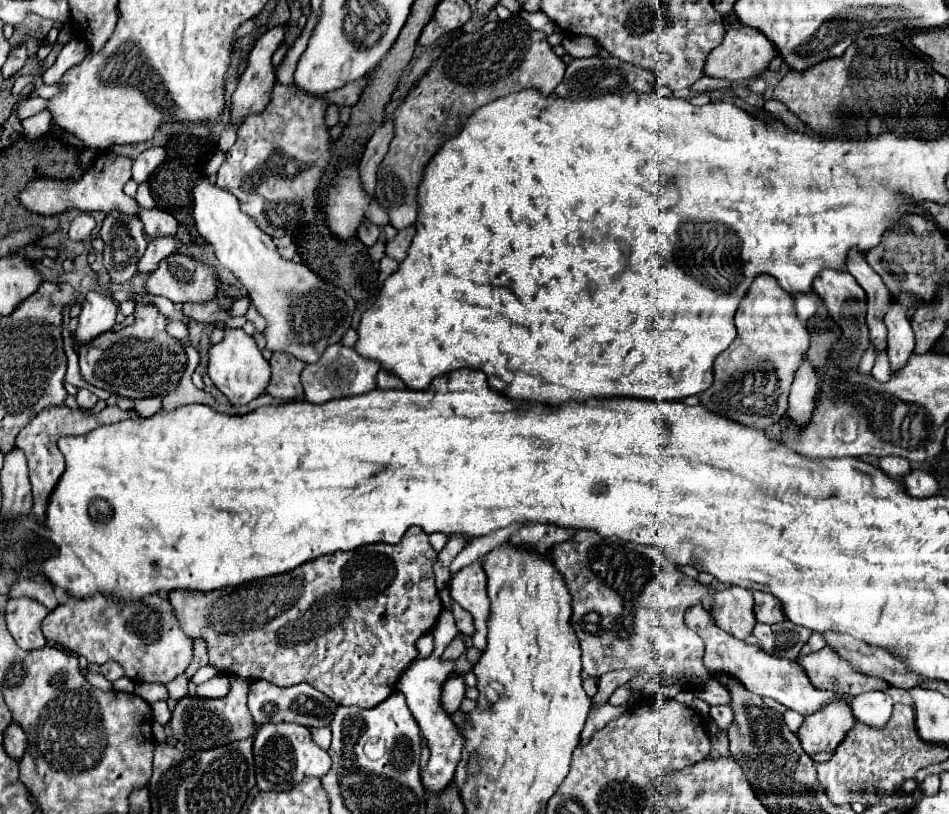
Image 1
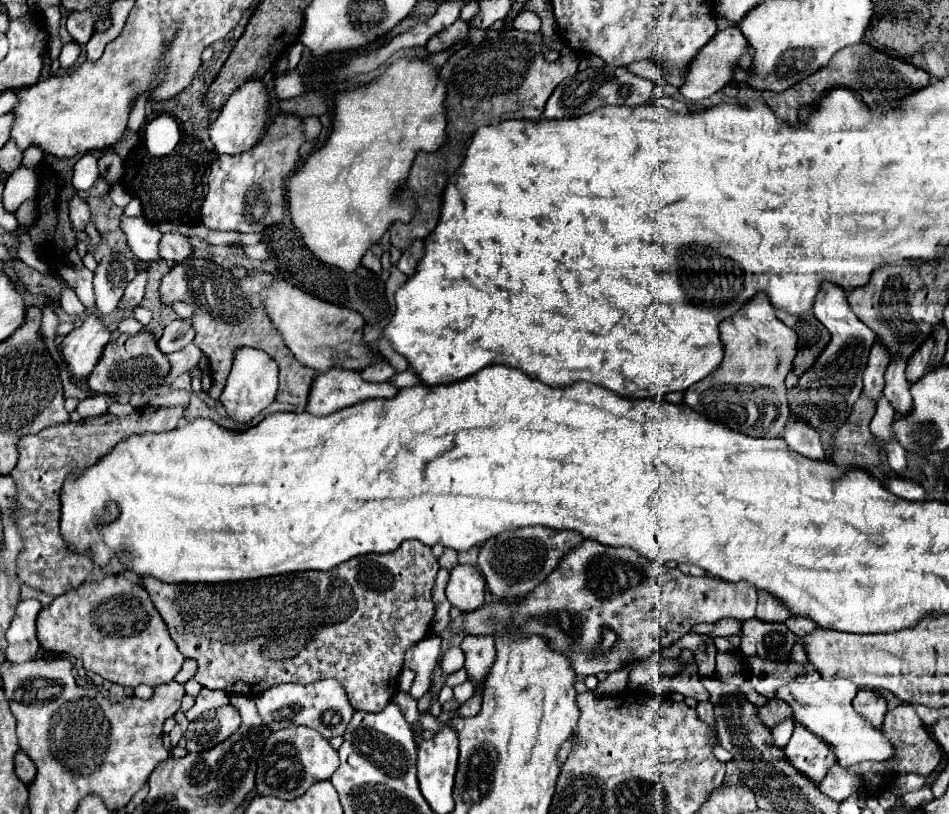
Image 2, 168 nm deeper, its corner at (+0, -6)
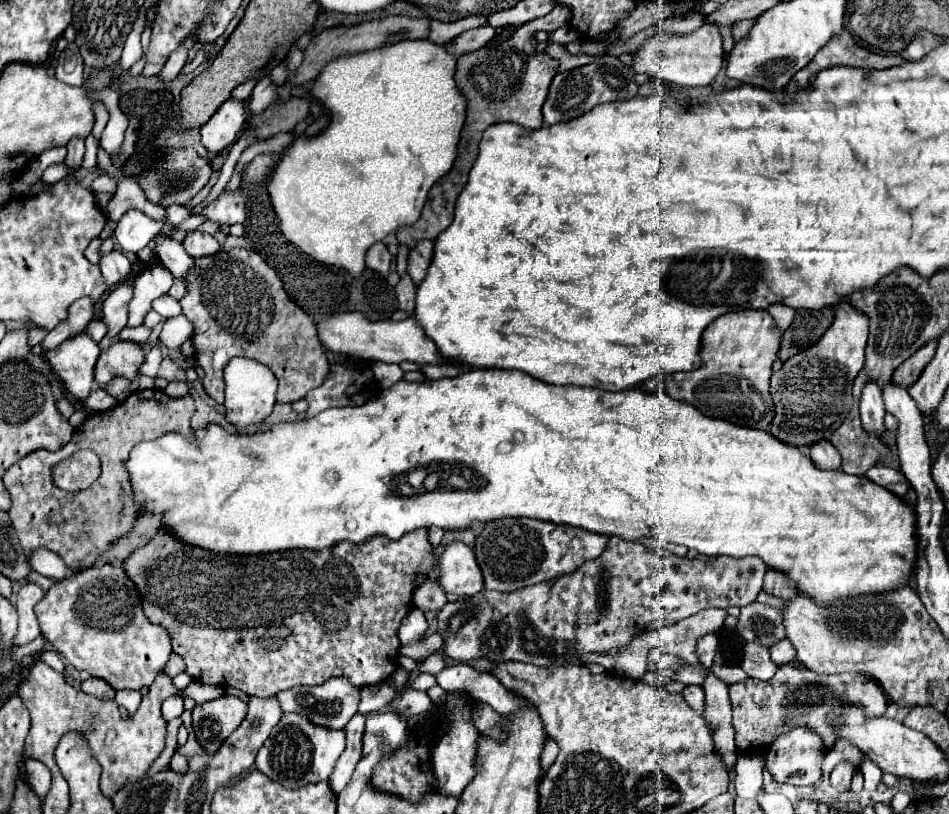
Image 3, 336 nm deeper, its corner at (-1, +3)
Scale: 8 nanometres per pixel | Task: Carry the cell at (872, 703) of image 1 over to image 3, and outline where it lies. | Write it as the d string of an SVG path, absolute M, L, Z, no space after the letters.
M782 665L778 669L778 673L770 679L770 681L758 681L758 679L746 679L742 683L734 683L730 685L730 701L732 701L732 709L734 709L734 729L736 729L736 747L740 751L754 751L758 745L772 741L776 735L786 733L794 727L806 725L812 727L812 731L816 731L818 735L824 737L824 741L832 747L834 739L832 733L828 729L828 721L832 715L832 705L836 703L858 703L866 709L866 713L870 717L878 717L886 713L888 707L888 697L884 695L882 687L874 681L868 679L866 675L856 675L856 673L840 673L840 675L820 675L814 671L796 671L790 665Z

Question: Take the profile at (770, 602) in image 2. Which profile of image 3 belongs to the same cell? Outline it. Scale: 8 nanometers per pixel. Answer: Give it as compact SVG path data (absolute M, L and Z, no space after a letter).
M768 569L764 575L764 591L768 591L774 597L782 597L782 599L792 599L796 595L796 591L788 589L790 583L784 575L780 575L778 571Z

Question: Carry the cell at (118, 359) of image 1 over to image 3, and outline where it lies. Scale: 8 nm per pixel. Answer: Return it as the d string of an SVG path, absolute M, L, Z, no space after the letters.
M114 341L98 359L94 367L94 379L104 387L112 377L134 379L136 369L144 363L146 351L134 341Z

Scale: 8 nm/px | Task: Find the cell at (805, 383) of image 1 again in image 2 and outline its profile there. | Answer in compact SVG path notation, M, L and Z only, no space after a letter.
M789 420L785 426L785 432L783 432L783 440L787 442L787 446L791 450L799 452L805 458L827 460L819 434L811 426L805 426L805 422Z

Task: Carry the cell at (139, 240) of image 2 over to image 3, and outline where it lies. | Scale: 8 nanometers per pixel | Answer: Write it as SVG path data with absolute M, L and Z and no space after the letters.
M156 237L156 255L158 261L176 277L184 279L188 269L192 267L192 257L184 251L184 247L168 237Z

